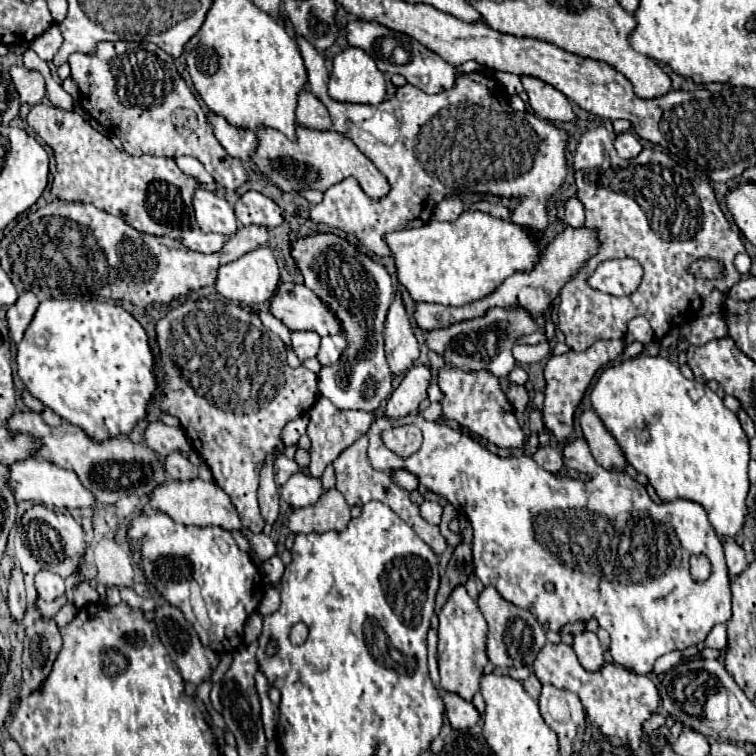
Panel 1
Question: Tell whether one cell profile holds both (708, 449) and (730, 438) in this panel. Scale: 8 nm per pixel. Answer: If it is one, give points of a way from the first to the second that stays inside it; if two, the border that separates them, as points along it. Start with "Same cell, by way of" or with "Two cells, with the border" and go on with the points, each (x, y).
Same cell, by way of (722, 445)

